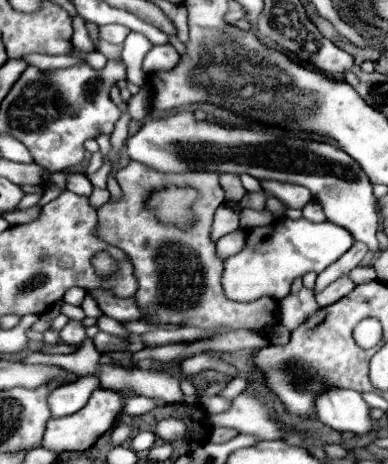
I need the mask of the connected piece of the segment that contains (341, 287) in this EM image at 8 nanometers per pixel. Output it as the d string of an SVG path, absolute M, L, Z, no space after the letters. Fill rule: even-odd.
M342 276L342 278L334 280L332 284L328 284L322 292L318 292L318 294L316 294L316 302L320 304L320 308L330 306L330 304L338 302L340 298L344 298L346 294L350 294L350 292L354 290L354 286L356 286L356 284L354 284L348 276Z

